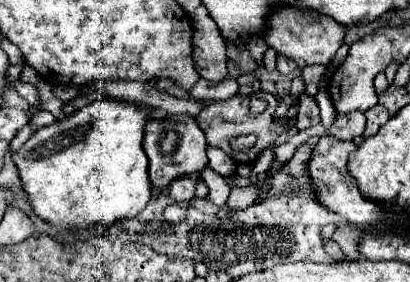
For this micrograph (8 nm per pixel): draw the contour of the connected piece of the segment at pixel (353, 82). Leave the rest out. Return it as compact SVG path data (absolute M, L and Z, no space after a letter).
M382 28L380 32L354 42L348 50L346 60L330 76L328 96L332 98L338 114L348 114L354 110L366 112L368 108L378 104L378 96L374 92L374 79L376 74L380 74L392 62L392 38L388 32L394 32L394 28Z

